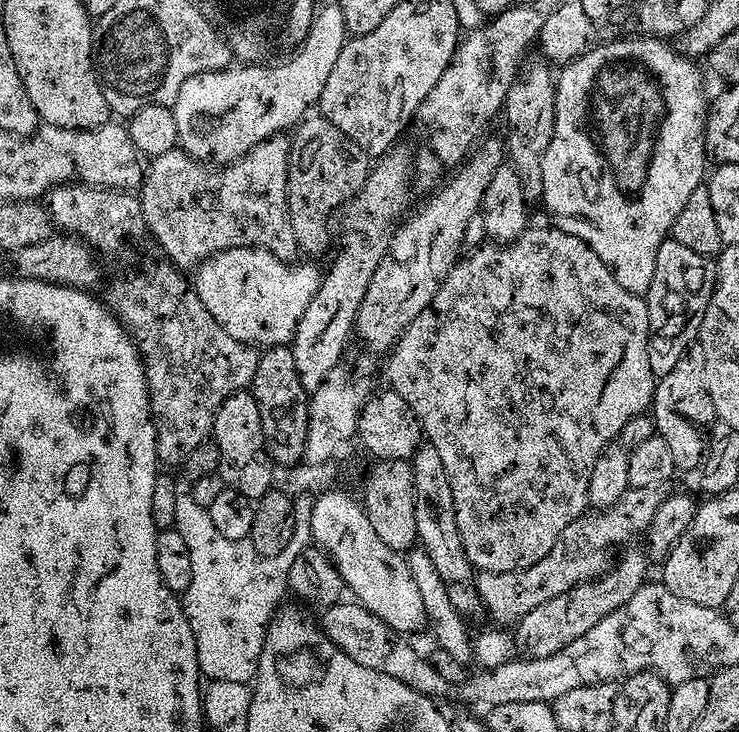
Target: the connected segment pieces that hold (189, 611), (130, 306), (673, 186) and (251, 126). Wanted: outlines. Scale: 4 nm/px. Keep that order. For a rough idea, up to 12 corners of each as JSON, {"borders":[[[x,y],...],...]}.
{"borders":[[[313,493],[294,538],[263,556],[181,494],[182,594],[201,677],[255,681],[288,575],[313,543]],[[171,260],[112,284],[136,344],[156,459],[183,465],[251,385],[230,338]],[[663,39],[555,77],[542,204],[622,290],[705,183],[710,100]],[[321,3],[285,64],[186,78],[179,147],[231,162],[299,124],[349,38]]]}

